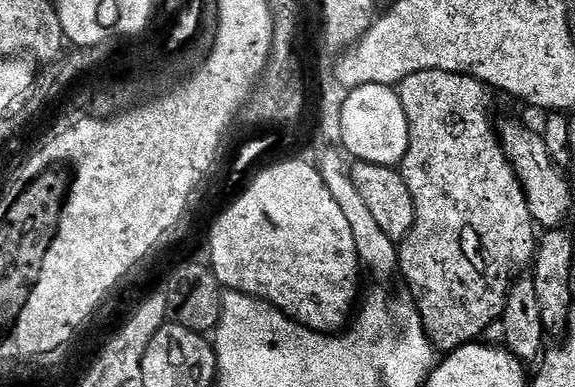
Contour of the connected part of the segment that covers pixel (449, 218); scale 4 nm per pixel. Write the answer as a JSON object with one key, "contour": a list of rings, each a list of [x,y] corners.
{"contour":[[[422,70],[418,74],[410,74],[410,78],[406,78],[399,84],[398,91],[402,106],[406,110],[406,122],[408,123],[408,149],[398,165],[398,171],[414,198],[414,226],[410,230],[410,234],[406,234],[406,238],[399,241],[398,244],[400,249],[399,275],[404,276],[409,290],[412,291],[413,298],[411,297],[411,299],[414,301],[416,313],[420,315],[420,321],[425,334],[428,335],[428,341],[432,343],[437,353],[447,354],[456,348],[461,348],[466,343],[479,341],[487,333],[488,327],[503,317],[504,307],[508,301],[508,292],[512,288],[514,278],[519,277],[523,273],[520,271],[523,268],[525,271],[536,258],[538,225],[530,214],[530,206],[526,202],[524,187],[520,184],[520,179],[516,177],[512,163],[506,158],[494,124],[492,128],[493,93],[482,81],[476,80],[472,76],[463,76],[461,72]]]}

